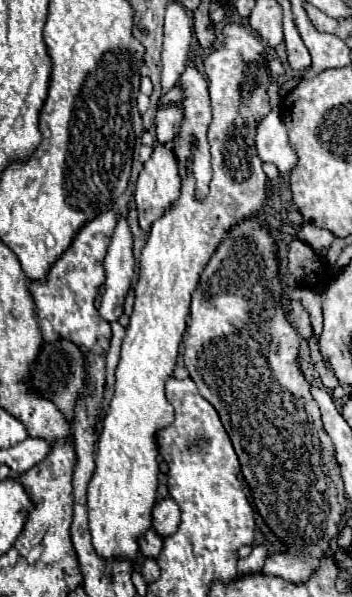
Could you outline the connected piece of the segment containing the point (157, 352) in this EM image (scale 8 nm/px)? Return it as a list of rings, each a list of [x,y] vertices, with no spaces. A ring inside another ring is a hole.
[[[228,23],[224,27],[224,45],[218,49],[218,51],[212,51],[206,61],[204,61],[204,71],[208,75],[208,89],[210,89],[210,99],[212,99],[212,123],[210,123],[210,129],[208,129],[208,141],[210,141],[210,147],[212,147],[212,171],[214,171],[214,177],[212,177],[212,183],[210,183],[210,193],[206,199],[202,201],[196,201],[194,199],[194,179],[188,175],[188,179],[182,181],[182,189],[180,189],[180,199],[174,203],[174,207],[164,215],[160,217],[154,225],[152,225],[152,231],[150,231],[150,237],[144,245],[144,251],[142,251],[142,257],[140,257],[140,277],[138,277],[138,283],[134,287],[136,291],[136,301],[134,301],[134,311],[130,315],[130,323],[126,327],[126,335],[122,339],[122,355],[120,355],[120,363],[116,367],[116,385],[114,385],[114,397],[110,401],[110,409],[102,421],[102,433],[100,433],[100,441],[98,441],[98,451],[96,451],[96,471],[92,475],[92,481],[88,485],[88,521],[90,521],[90,531],[92,531],[92,543],[94,543],[94,549],[98,551],[98,555],[102,555],[104,559],[130,559],[134,563],[136,555],[138,555],[138,541],[136,537],[142,535],[144,531],[150,529],[152,525],[152,505],[156,501],[156,487],[158,487],[158,441],[156,441],[156,435],[166,429],[170,425],[170,421],[174,421],[174,409],[172,405],[166,401],[166,395],[164,395],[164,383],[168,381],[168,377],[172,377],[172,371],[174,371],[174,365],[176,365],[176,359],[178,359],[178,349],[180,349],[180,341],[182,341],[182,335],[186,331],[186,319],[190,315],[190,295],[192,291],[196,289],[198,285],[198,279],[200,279],[200,273],[204,271],[208,259],[212,257],[212,253],[216,251],[218,243],[224,239],[226,231],[238,223],[238,219],[244,219],[244,217],[250,217],[258,211],[264,209],[266,201],[268,201],[268,177],[266,173],[262,171],[262,161],[258,159],[256,155],[256,149],[254,149],[254,129],[258,125],[258,119],[262,119],[268,111],[270,111],[270,103],[268,103],[268,95],[266,95],[266,89],[270,85],[270,75],[268,75],[268,69],[266,69],[266,61],[264,61],[264,45],[262,41],[246,27],[242,25],[234,25],[234,23]]]

